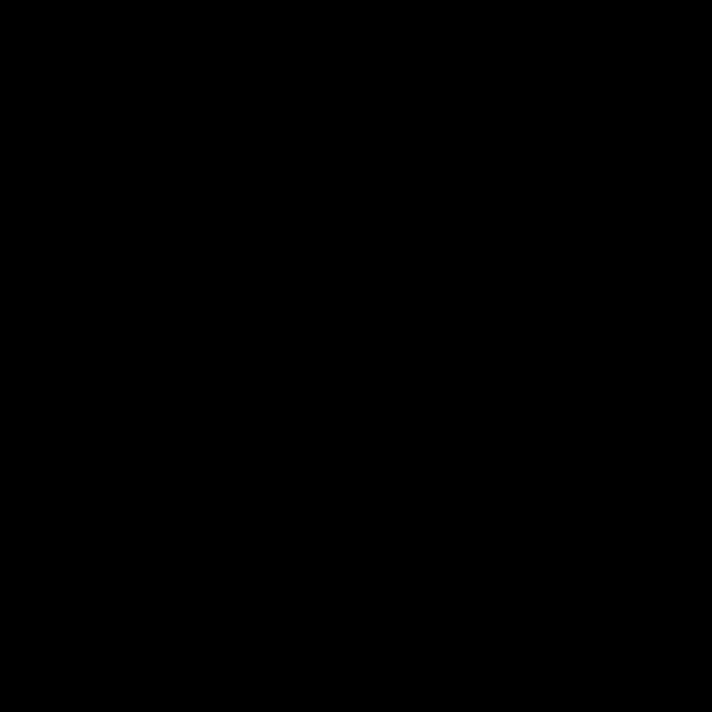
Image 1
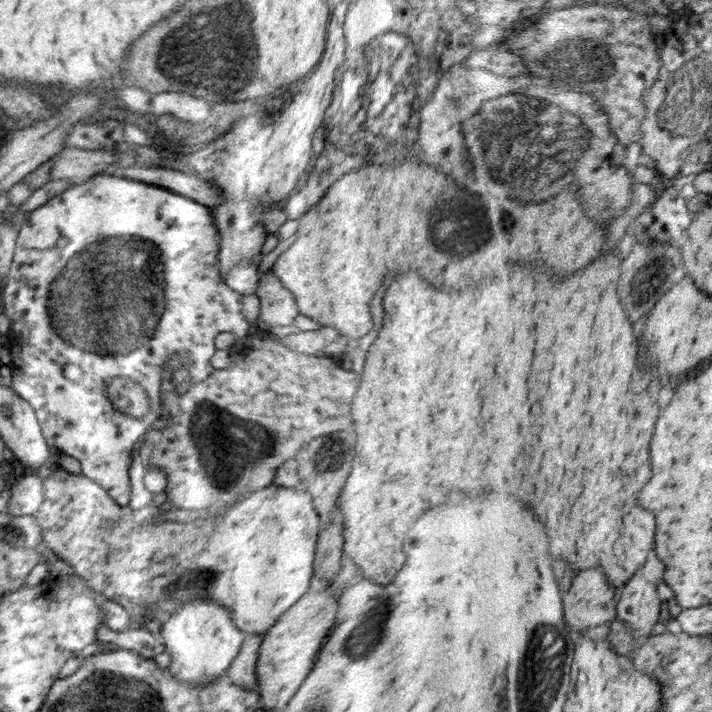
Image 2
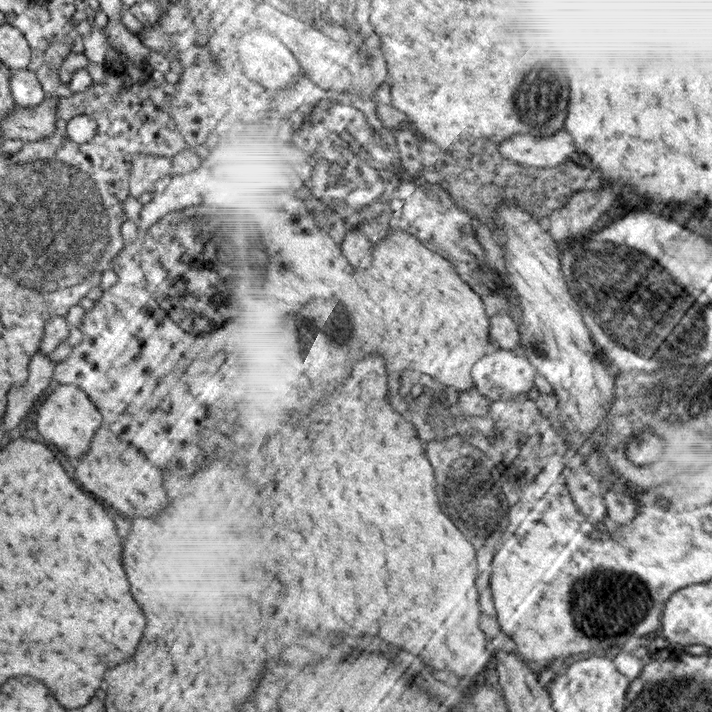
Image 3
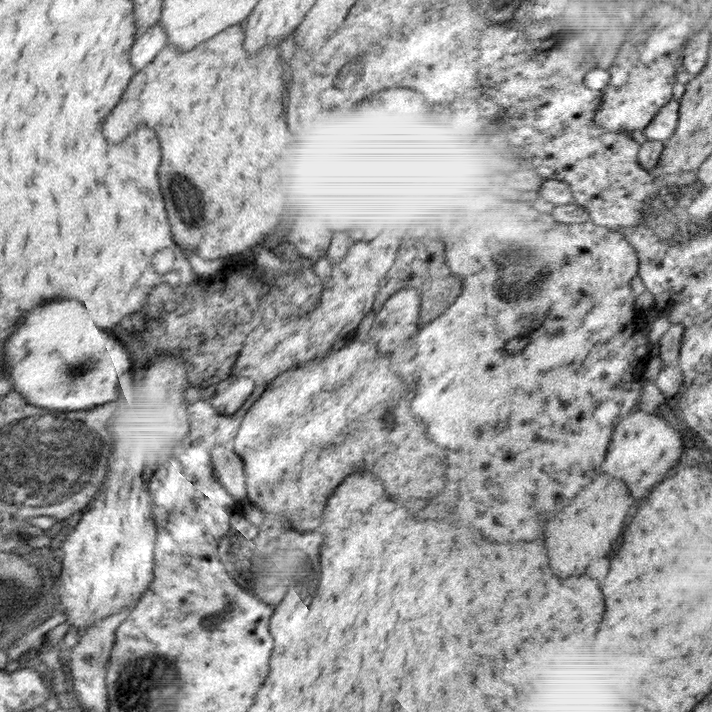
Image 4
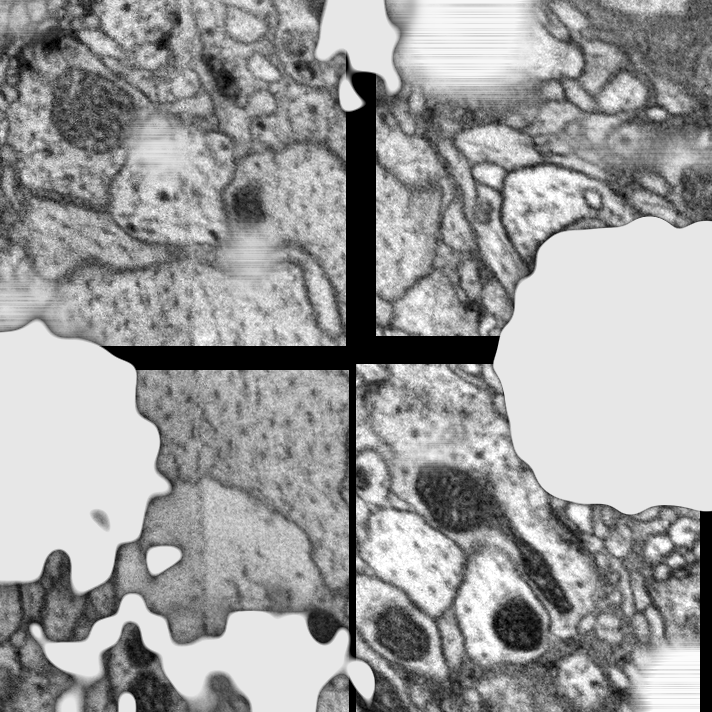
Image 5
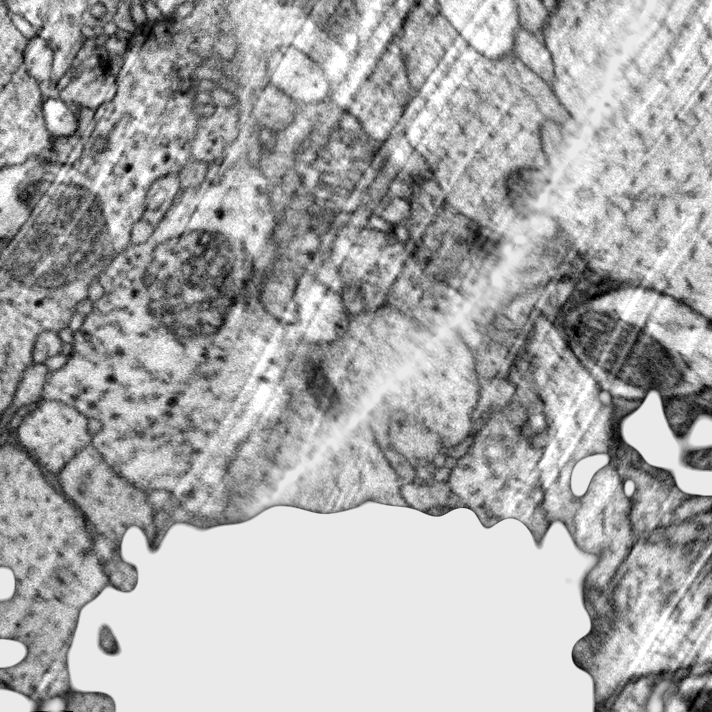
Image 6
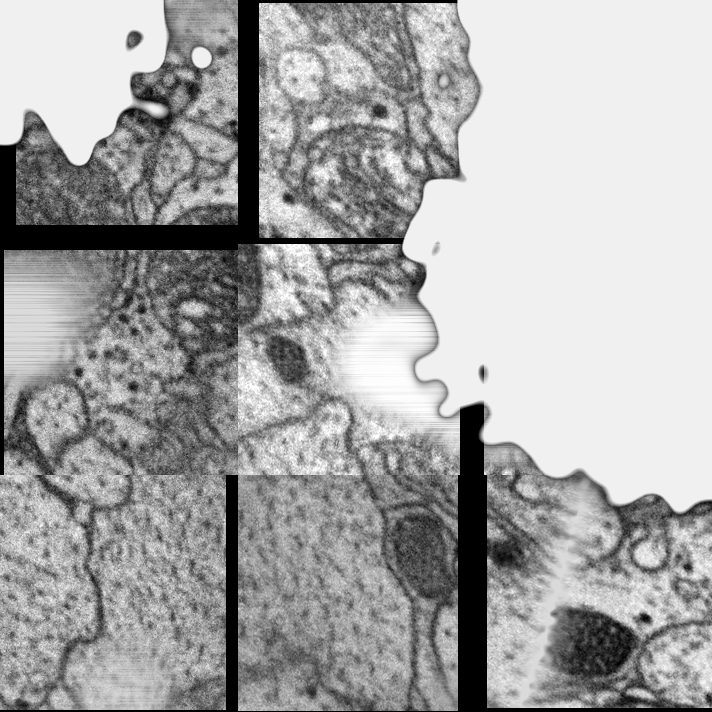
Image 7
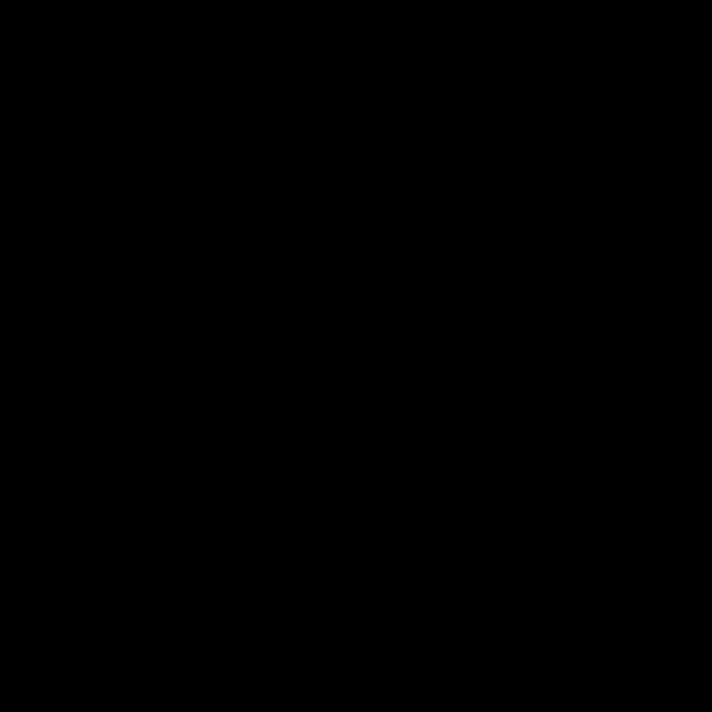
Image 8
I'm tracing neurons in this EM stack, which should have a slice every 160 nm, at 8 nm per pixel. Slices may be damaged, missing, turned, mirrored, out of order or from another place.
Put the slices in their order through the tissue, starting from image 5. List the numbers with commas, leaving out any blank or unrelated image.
5, 2, 7, 3, 6, 4

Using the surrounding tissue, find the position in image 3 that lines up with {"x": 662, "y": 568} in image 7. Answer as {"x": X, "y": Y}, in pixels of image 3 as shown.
{"x": 683, "y": 514}

